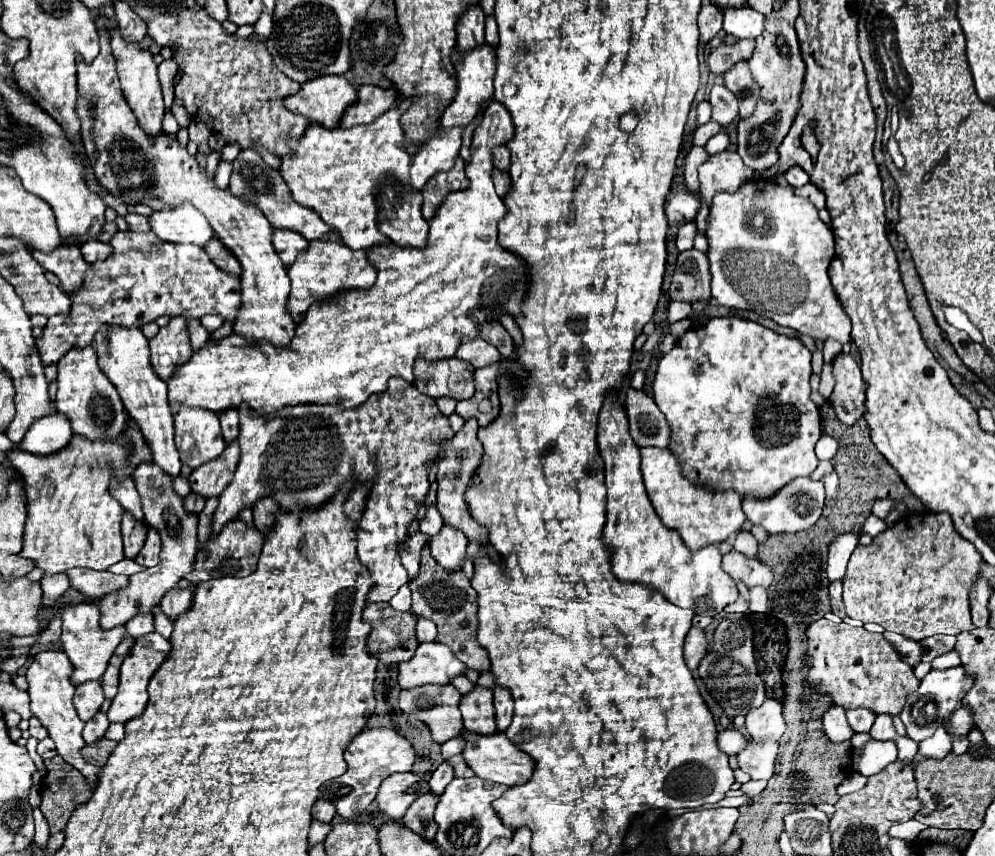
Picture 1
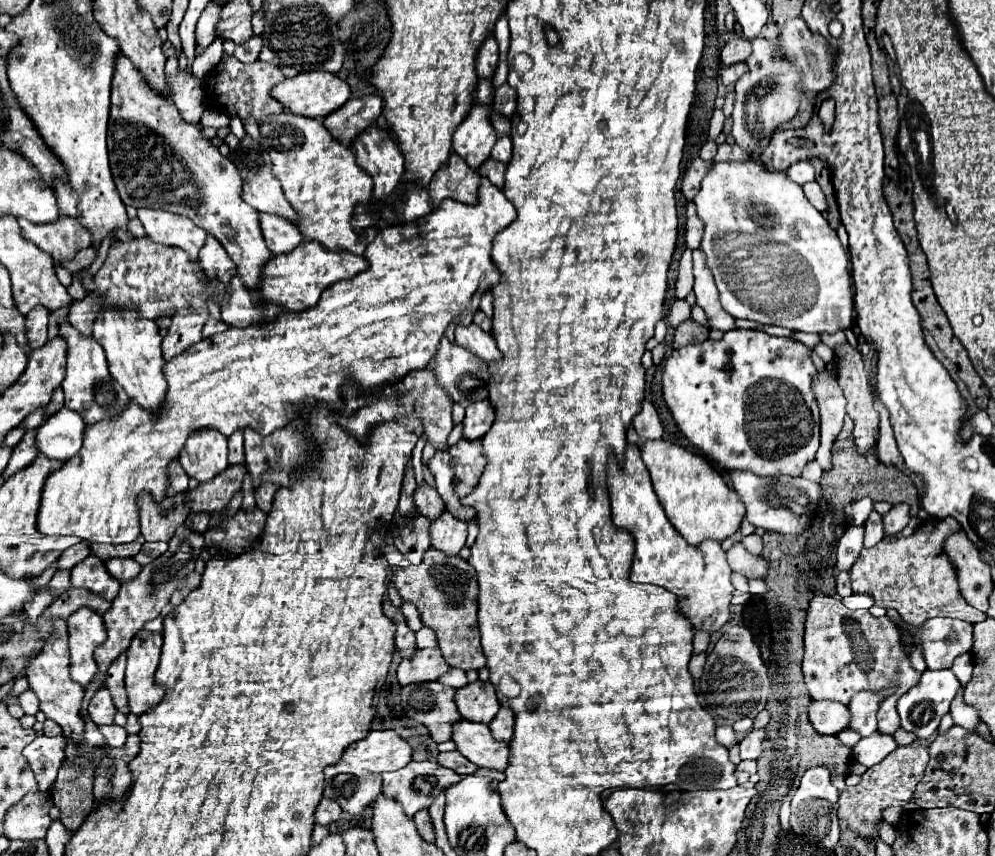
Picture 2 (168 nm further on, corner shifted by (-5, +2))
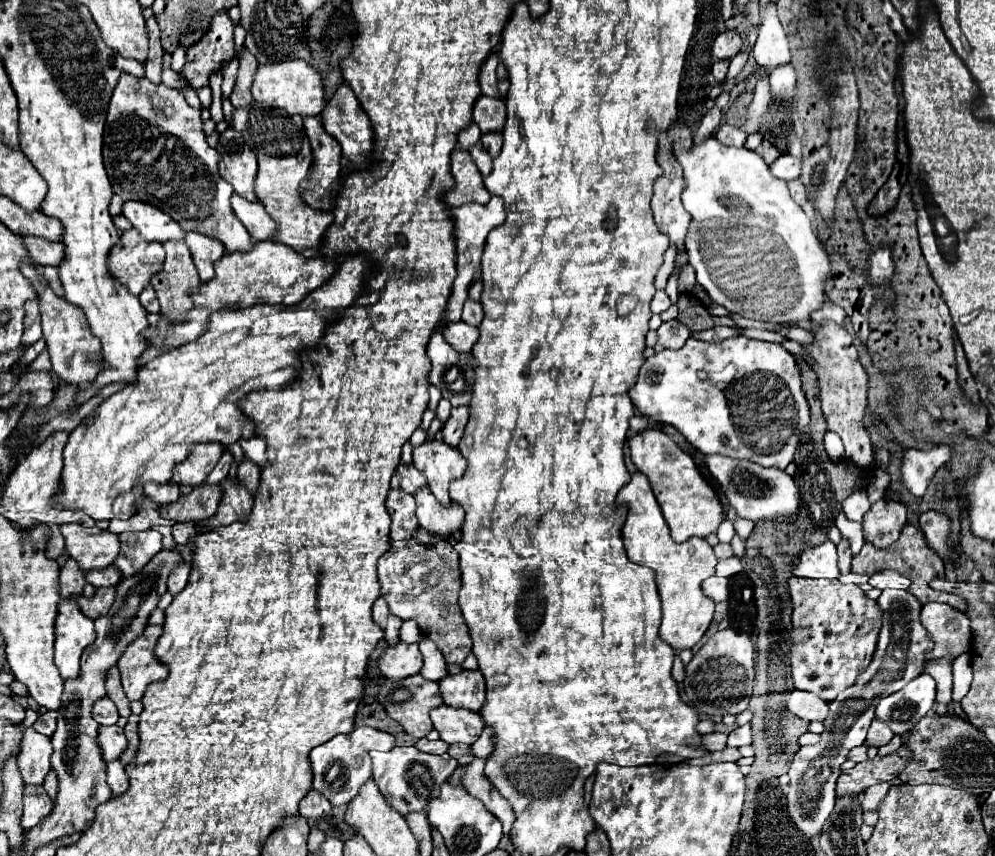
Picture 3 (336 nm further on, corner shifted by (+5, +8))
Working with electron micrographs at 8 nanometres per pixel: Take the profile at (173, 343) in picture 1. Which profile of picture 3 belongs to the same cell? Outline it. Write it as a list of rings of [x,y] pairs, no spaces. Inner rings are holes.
[[[168,241],[164,243],[164,249],[164,269],[152,277],[152,285],[160,299],[162,317],[180,321],[184,319],[188,309],[192,309],[190,293],[198,289],[200,279],[190,249],[184,241]]]

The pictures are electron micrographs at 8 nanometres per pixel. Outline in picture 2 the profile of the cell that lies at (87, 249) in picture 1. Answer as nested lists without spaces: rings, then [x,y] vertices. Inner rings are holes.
[[[88,247],[88,249],[78,251],[78,255],[72,261],[62,263],[62,267],[66,267],[68,271],[74,273],[74,271],[80,271],[80,269],[86,269],[88,265],[92,265],[96,257],[98,257],[98,249],[96,247]]]

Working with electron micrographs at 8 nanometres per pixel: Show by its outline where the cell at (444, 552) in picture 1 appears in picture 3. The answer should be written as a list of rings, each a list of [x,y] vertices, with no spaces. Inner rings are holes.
[[[418,489],[418,493],[414,493],[416,499],[416,517],[422,529],[426,529],[428,533],[440,535],[440,537],[450,537],[452,531],[458,531],[464,523],[464,509],[458,503],[452,505],[442,505],[436,501],[436,497],[432,495],[432,491],[428,489]]]

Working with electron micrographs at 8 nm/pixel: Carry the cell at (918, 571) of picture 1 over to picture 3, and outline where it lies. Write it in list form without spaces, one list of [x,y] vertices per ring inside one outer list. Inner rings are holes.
[[[906,525],[906,527],[902,529],[902,535],[900,535],[900,539],[898,539],[894,545],[890,545],[890,547],[886,547],[886,549],[876,549],[874,545],[868,543],[868,545],[862,547],[860,555],[856,555],[856,557],[852,559],[852,571],[854,571],[854,573],[872,575],[872,573],[884,571],[884,569],[894,569],[894,571],[898,571],[898,573],[910,577],[910,579],[912,579],[910,591],[912,591],[912,593],[918,597],[918,601],[922,601],[922,603],[938,601],[938,603],[948,603],[948,605],[952,605],[952,607],[958,609],[958,611],[964,611],[964,609],[966,609],[966,601],[964,601],[962,597],[952,595],[952,593],[942,593],[942,591],[930,589],[930,585],[928,585],[930,579],[934,579],[934,577],[938,577],[938,575],[944,575],[944,563],[942,563],[942,559],[926,545],[924,533],[922,533],[920,529],[916,529],[916,527],[912,527],[912,525]]]

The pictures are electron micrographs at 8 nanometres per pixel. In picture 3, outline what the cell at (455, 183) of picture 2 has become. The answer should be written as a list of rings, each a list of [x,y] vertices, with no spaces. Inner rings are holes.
[[[456,149],[452,153],[452,175],[456,187],[450,193],[446,193],[446,203],[450,207],[460,207],[466,203],[486,205],[490,201],[490,193],[484,187],[484,177],[480,175],[468,151]]]

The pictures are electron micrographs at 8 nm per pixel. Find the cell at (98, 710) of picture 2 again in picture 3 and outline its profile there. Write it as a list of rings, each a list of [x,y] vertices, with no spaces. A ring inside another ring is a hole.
[[[108,697],[96,701],[96,705],[94,705],[94,719],[100,725],[114,725],[118,721],[118,717],[120,717],[118,709],[116,709],[116,705]]]

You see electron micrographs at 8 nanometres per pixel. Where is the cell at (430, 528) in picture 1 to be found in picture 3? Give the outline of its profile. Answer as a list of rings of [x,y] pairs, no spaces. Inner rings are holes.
[[[400,463],[396,469],[396,475],[400,477],[400,487],[406,489],[408,493],[414,493],[416,489],[422,489],[426,485],[426,475],[418,471],[414,465]]]

